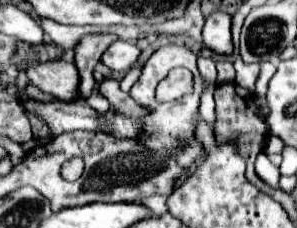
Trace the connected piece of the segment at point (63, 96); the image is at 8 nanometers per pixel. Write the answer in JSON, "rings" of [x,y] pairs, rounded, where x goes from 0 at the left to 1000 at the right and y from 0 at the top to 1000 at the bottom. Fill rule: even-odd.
{"rings":[[[108,202],[101,281],[88,289],[88,333],[114,377],[141,404],[162,404],[202,439],[249,439],[263,395],[263,307],[242,272],[182,263],[182,272],[128,272],[121,211]]]}

